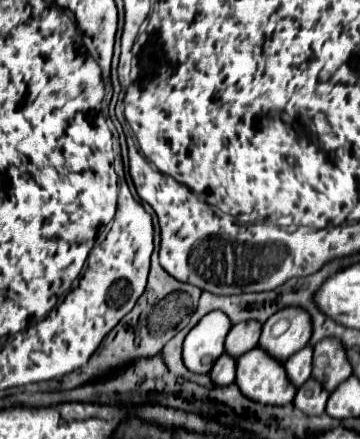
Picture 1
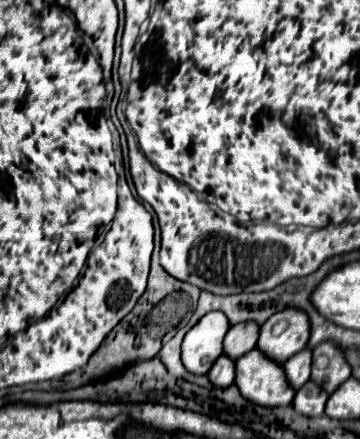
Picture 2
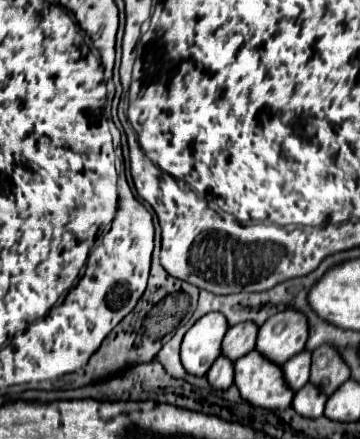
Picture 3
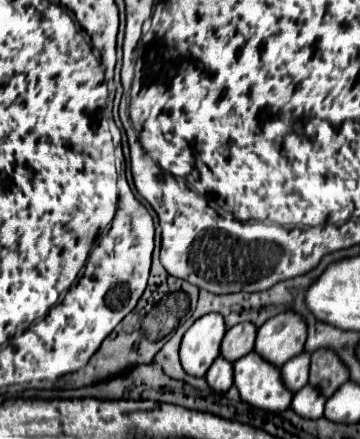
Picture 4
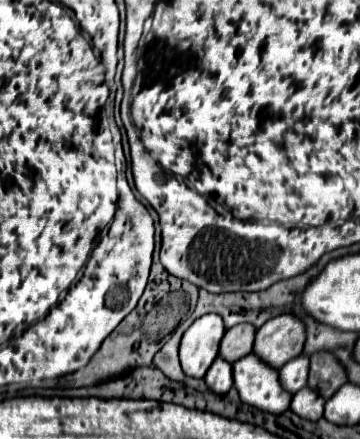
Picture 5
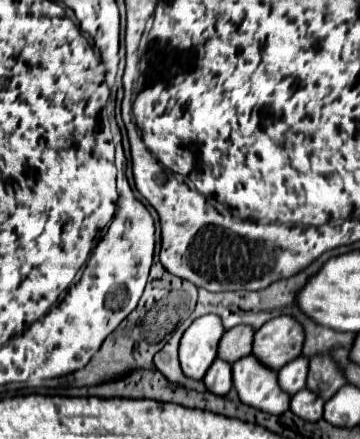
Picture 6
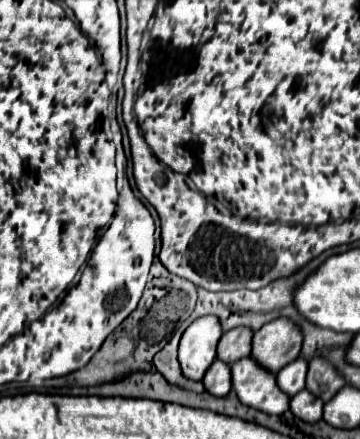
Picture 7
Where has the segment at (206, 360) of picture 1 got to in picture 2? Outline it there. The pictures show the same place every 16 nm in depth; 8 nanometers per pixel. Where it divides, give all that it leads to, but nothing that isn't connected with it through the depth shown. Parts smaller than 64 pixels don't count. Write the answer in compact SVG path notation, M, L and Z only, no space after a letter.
M208 312L184 338L182 362L192 374L208 374L216 358L224 352L222 342L230 322L224 312Z

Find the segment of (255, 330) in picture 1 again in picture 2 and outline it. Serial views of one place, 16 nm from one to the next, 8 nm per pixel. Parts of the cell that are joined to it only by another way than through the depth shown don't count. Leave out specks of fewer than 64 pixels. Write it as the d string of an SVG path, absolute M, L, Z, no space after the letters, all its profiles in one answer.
M256 322L234 324L224 338L224 354L238 360L242 354L256 348L258 336L260 336L260 324Z

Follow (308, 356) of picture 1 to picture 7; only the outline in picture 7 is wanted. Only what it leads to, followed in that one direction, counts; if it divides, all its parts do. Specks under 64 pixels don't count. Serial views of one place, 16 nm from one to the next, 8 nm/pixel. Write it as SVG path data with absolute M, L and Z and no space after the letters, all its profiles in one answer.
M296 358L292 364L284 366L278 372L278 386L288 394L294 396L300 392L306 384L306 372L308 372L308 362L304 358Z

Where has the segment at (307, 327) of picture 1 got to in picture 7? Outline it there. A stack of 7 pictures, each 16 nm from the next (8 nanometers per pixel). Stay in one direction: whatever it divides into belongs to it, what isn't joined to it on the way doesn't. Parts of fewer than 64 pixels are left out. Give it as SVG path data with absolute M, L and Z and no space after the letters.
M278 318L264 324L252 342L252 358L270 372L282 370L296 360L302 350L302 330L290 318Z

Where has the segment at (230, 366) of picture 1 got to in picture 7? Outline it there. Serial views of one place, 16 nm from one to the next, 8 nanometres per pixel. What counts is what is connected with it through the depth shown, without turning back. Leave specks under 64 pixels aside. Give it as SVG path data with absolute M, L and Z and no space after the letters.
M214 360L208 372L202 378L206 390L214 396L226 396L232 388L232 378L230 378L230 366L224 364L222 360Z

